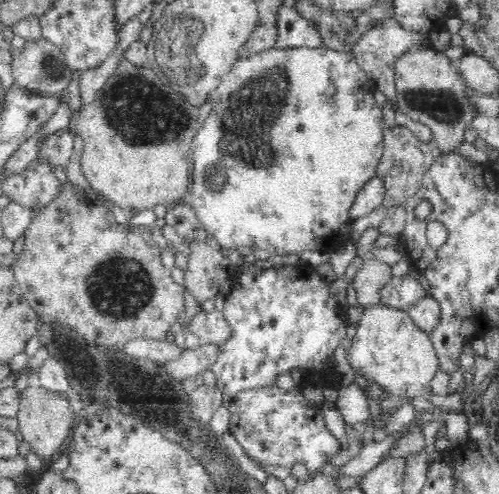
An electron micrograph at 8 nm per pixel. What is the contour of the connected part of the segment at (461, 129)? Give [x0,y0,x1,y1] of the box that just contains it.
[395,47,480,153]

